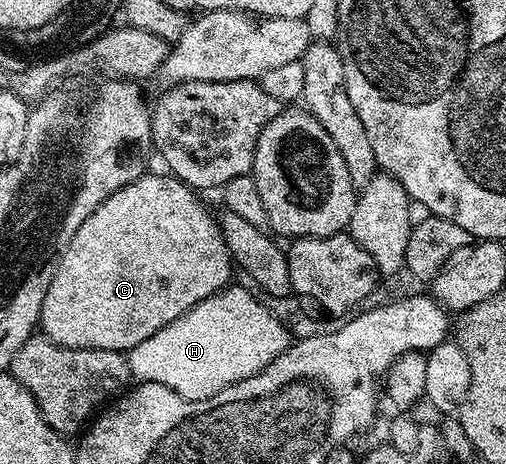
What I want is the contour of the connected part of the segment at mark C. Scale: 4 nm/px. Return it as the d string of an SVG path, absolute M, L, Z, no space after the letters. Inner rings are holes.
M151 173L135 179L127 187L115 191L115 195L111 195L106 201L99 203L99 207L95 207L95 211L91 211L91 215L87 215L87 219L83 219L79 231L75 231L75 235L71 235L67 247L57 258L55 275L51 279L51 287L47 287L47 299L43 299L39 322L40 332L44 336L50 337L57 345L72 349L128 351L139 343L143 343L143 339L151 339L151 335L155 335L155 331L163 331L163 327L167 327L167 323L175 323L175 319L179 319L179 315L183 315L191 307L195 307L195 303L207 299L212 293L218 293L220 289L226 288L234 280L233 255L229 252L224 235L221 234L218 218L209 214L208 207L197 198L200 196L188 185L184 185L182 181L178 181L172 175L160 177L157 173Z

